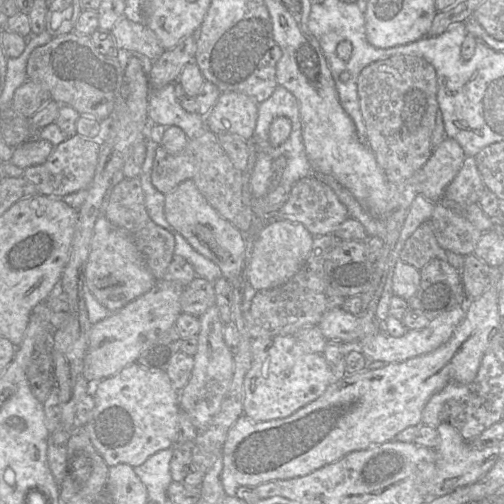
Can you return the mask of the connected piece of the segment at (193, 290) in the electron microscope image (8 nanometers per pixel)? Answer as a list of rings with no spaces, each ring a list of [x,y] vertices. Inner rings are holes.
[[[196,276],[181,296],[181,311],[199,317],[215,304],[214,286],[208,280]]]

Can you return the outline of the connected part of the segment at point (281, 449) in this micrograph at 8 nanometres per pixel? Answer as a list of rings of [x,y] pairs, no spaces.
[[[491,267],[489,288],[469,304],[464,318],[450,339],[436,350],[403,362],[389,363],[380,368],[365,368],[346,374],[330,384],[316,400],[286,418],[254,421],[241,415],[231,426],[222,449],[221,483],[227,496],[236,496],[241,486],[258,486],[276,480],[305,476],[347,454],[388,442],[409,426],[422,424],[422,411],[429,399],[450,382],[469,384],[477,376],[481,360],[488,351],[492,337],[499,329],[498,282],[501,268]]]

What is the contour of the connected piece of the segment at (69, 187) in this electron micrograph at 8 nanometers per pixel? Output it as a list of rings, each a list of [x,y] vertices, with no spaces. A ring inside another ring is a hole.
[[[78,134],[70,136],[54,146],[43,163],[26,168],[23,177],[35,184],[39,193],[47,196],[63,197],[86,190],[95,175],[100,147],[101,141],[98,139],[89,139]]]

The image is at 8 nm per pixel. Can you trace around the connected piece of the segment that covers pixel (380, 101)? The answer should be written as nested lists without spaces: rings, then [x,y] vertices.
[[[396,55],[373,62],[358,74],[357,92],[365,125],[365,144],[375,154],[377,163],[390,182],[405,182],[421,170],[434,150],[431,140],[439,109],[437,73],[434,66],[422,57],[410,55]]]

